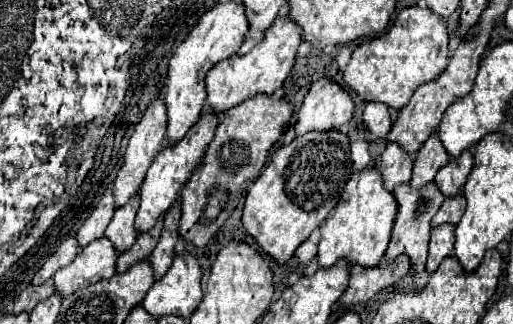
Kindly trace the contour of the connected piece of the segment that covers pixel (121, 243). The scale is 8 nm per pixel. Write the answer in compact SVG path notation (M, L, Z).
M136 194L134 198L130 198L130 202L126 206L116 210L112 222L106 228L106 238L112 242L112 246L116 248L118 254L126 252L132 246L132 242L136 240L134 218L138 212L138 204L140 204L140 198Z

